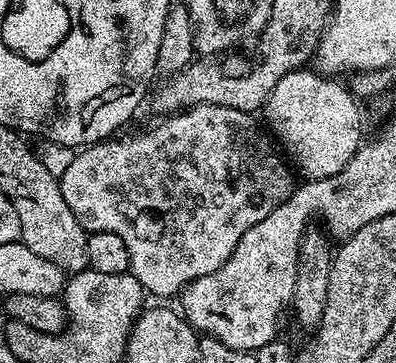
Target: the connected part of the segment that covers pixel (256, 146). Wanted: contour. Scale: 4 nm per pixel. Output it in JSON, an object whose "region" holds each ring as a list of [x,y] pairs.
{"region":[[[204,104],[203,106],[191,106],[189,110],[173,112],[167,116],[161,117],[157,126],[152,126],[149,130],[144,130],[141,134],[132,134],[129,138],[120,138],[114,136],[109,140],[96,143],[95,146],[83,147],[77,153],[76,158],[62,172],[59,178],[59,184],[62,188],[62,196],[66,196],[66,204],[70,204],[70,212],[84,225],[85,231],[94,230],[113,230],[126,240],[130,248],[130,274],[141,282],[145,291],[149,295],[157,294],[157,299],[168,300],[173,296],[179,295],[184,287],[198,280],[202,276],[214,272],[232,255],[234,248],[238,244],[241,236],[260,223],[278,206],[284,203],[294,188],[285,159],[281,156],[271,133],[261,124],[258,124],[256,116],[253,113],[238,110],[232,107],[219,106],[218,104]]]}

